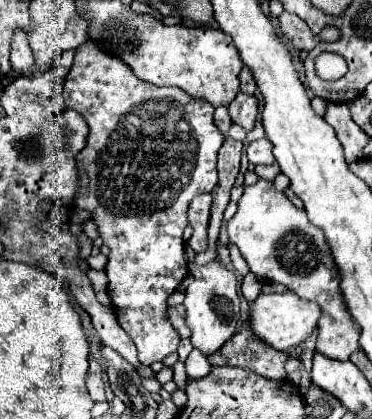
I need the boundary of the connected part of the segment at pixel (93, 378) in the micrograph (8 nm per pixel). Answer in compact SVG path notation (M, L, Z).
M91 360L89 362L89 372L87 372L87 390L93 398L93 402L103 402L105 400L105 390L103 390L103 370L101 366Z

